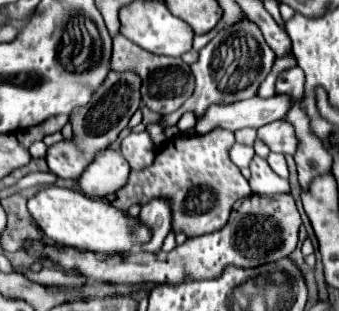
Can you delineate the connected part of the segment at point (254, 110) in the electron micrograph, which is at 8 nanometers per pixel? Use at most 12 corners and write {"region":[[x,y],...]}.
{"region":[[284,93],[210,107],[196,133],[214,127],[260,129],[280,121],[292,99]]}

